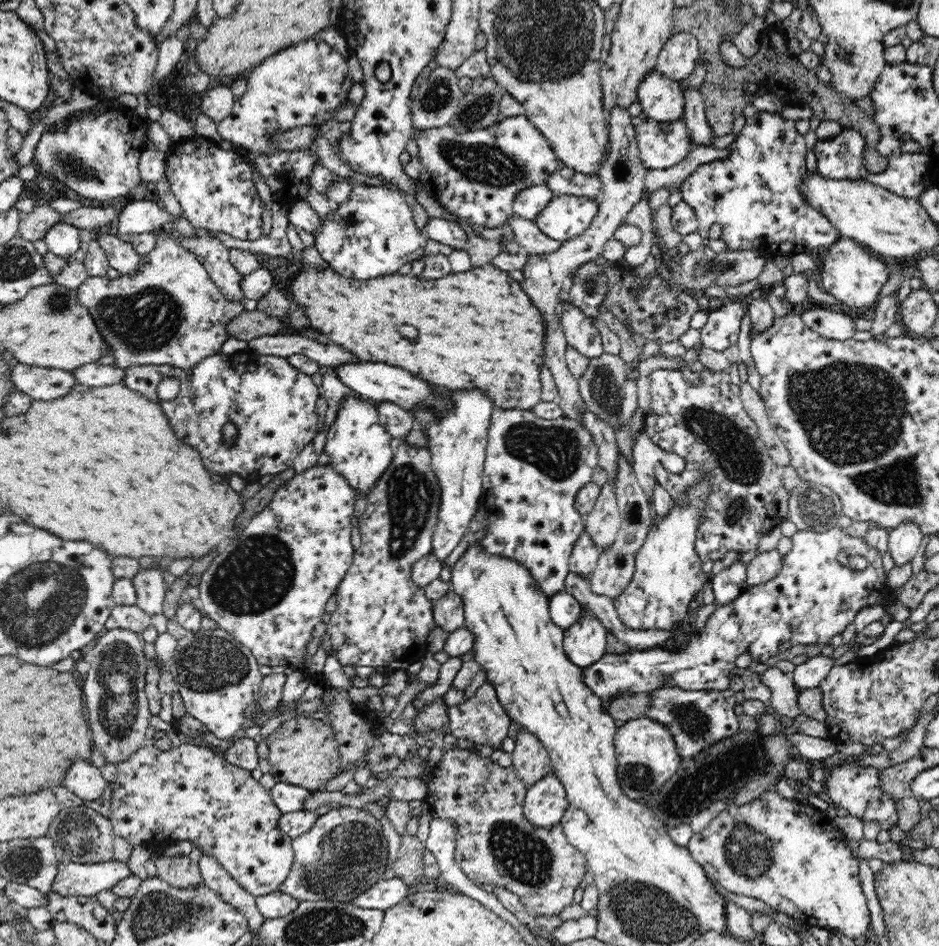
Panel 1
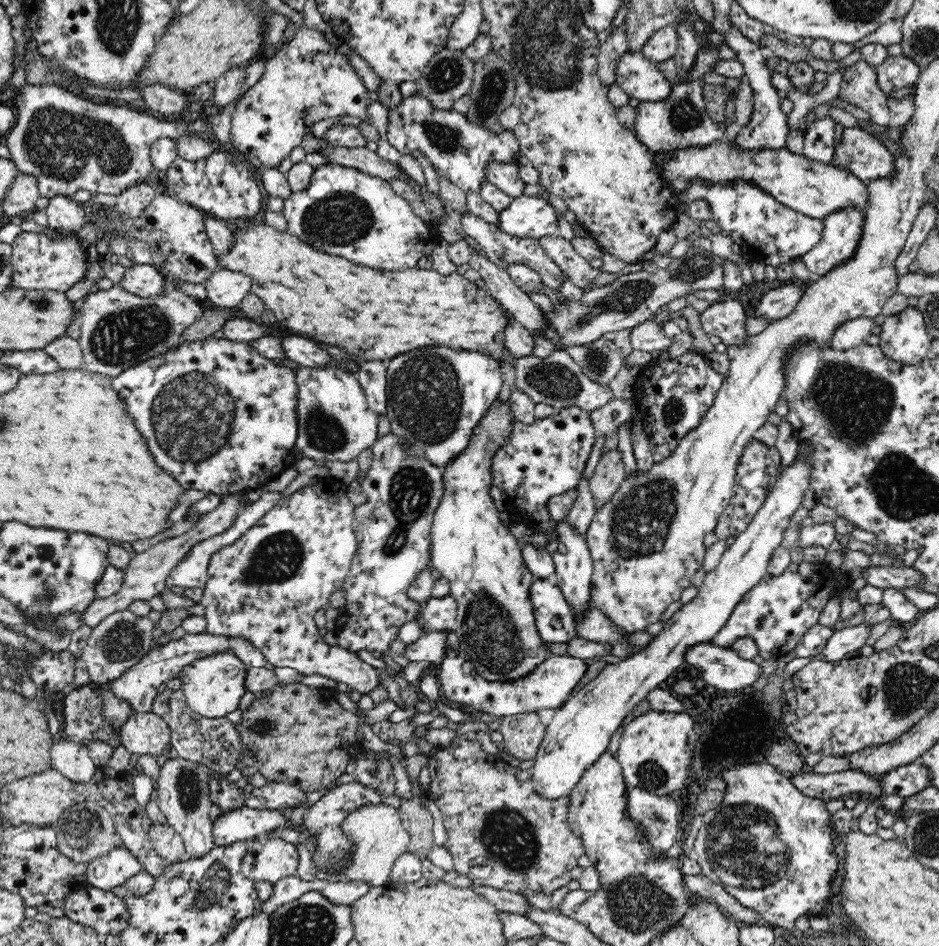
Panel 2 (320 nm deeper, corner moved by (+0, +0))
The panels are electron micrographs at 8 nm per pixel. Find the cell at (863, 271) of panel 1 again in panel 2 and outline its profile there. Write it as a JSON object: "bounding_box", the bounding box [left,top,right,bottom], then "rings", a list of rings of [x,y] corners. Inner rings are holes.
{"bounding_box":[799,207,863,277],"rings":[[[849,207],[822,219],[822,239],[799,258],[813,277],[824,277],[830,268],[843,264],[854,255],[863,232],[863,213],[856,207]]]}

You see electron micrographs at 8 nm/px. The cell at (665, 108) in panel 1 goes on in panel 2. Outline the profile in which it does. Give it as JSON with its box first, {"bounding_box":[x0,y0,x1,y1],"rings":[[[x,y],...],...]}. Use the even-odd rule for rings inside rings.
{"bounding_box":[616,50,670,102],"rings":[[[628,50],[616,64],[616,84],[629,97],[641,102],[658,102],[670,94],[670,82],[641,50]]]}

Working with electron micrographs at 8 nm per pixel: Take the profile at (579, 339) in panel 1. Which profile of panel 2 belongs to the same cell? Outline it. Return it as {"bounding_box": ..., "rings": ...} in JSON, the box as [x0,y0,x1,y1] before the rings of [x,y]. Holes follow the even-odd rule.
{"bounding_box":[460,210,565,290],"rings":[[[468,210],[466,213],[460,214],[460,216],[465,234],[480,245],[480,248],[486,253],[487,259],[490,259],[494,264],[505,268],[510,263],[521,262],[532,267],[542,278],[544,285],[548,285],[550,288],[557,290],[562,285],[562,282],[565,280],[565,275],[561,272],[561,268],[548,257],[548,254],[546,254],[546,251],[540,245],[540,240],[520,239],[509,236],[498,226],[485,222],[482,218],[470,213]]]}

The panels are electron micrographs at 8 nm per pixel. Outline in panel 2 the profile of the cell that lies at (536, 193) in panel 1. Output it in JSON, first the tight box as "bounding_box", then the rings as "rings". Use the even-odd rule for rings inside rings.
{"bounding_box":[484,160,524,197],"rings":[[[488,160],[484,166],[484,176],[511,197],[519,197],[524,190],[524,181],[518,177],[518,165],[508,162]]]}

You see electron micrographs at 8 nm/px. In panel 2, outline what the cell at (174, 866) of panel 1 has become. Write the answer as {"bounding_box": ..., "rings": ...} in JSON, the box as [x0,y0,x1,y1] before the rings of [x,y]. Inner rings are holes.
{"bounding_box":[147,821,185,863],"rings":[[[153,821],[147,831],[155,851],[169,862],[178,863],[185,859],[183,839],[167,822]]]}

